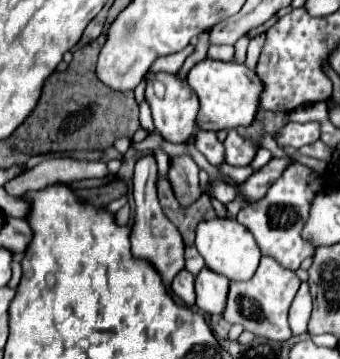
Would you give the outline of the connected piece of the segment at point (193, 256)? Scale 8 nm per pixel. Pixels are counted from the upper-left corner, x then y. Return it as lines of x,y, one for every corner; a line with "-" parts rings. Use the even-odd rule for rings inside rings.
186,246
185,248
185,269
196,276
205,266
203,257
200,255
196,247

